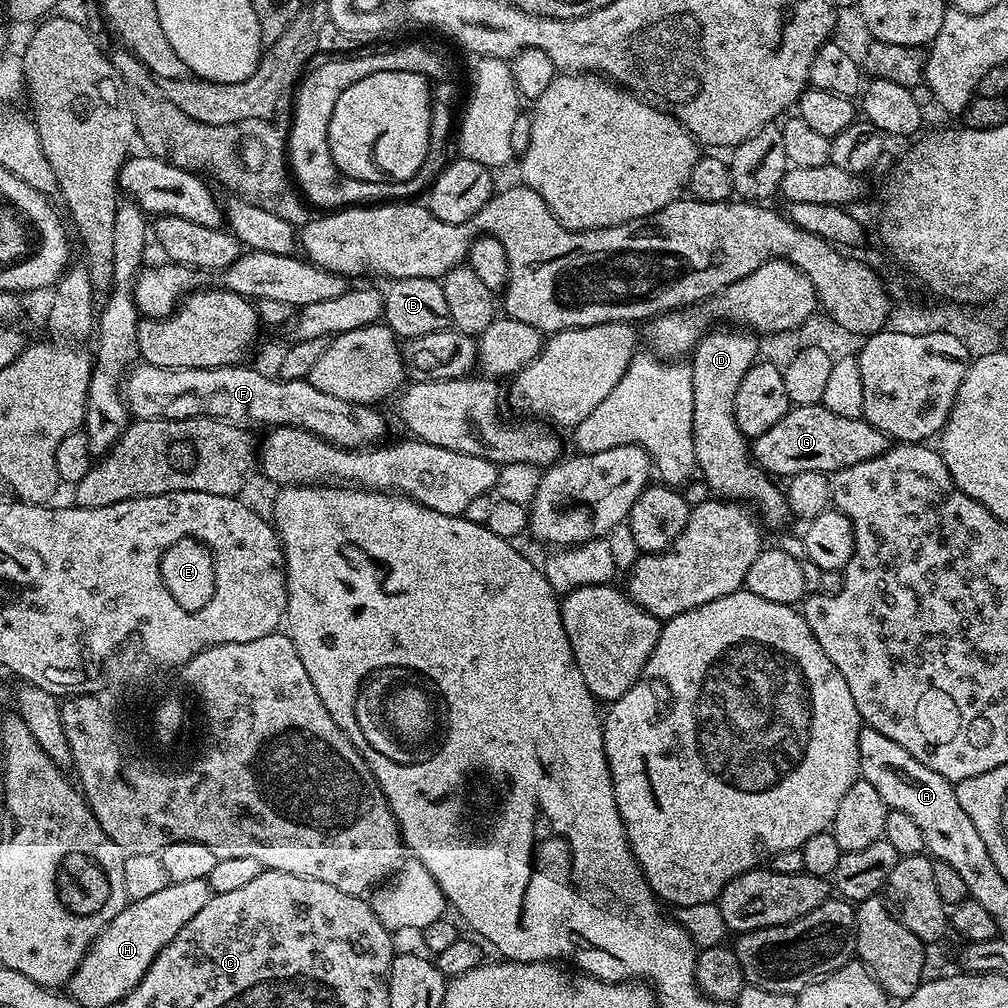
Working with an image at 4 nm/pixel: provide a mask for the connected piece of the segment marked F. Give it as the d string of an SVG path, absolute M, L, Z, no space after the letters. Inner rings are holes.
M137 362L128 370L122 385L124 403L129 413L137 420L148 419L192 419L195 416L211 416L237 426L268 424L285 428L304 428L323 440L329 440L337 448L374 448L385 439L388 432L388 420L379 411L379 407L358 402L346 402L318 390L307 379L282 380L267 376L256 368L233 366L231 368L175 368L174 366L154 366Z

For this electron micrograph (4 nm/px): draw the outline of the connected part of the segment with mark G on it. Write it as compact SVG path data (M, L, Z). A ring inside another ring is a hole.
M822 403L810 406L789 407L782 417L766 434L751 441L750 451L753 461L772 478L787 478L802 474L806 470L829 474L878 458L890 447L890 438L882 430L861 418L842 418ZM781 476L781 477L780 477Z

